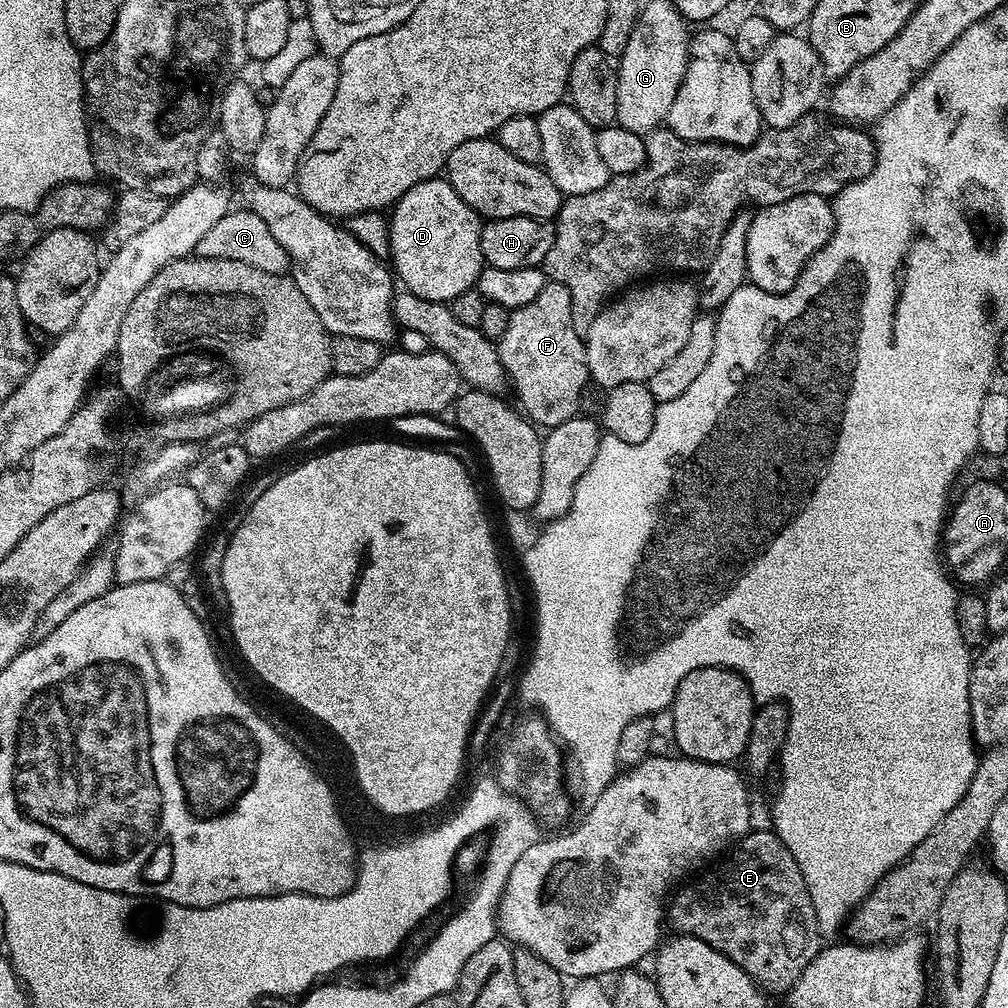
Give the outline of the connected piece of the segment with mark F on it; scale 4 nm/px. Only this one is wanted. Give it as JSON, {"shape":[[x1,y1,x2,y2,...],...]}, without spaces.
{"shape":[[548,280,531,302,511,309,511,314,510,326,498,341,502,366,514,392,516,388,523,415,541,429,557,428,580,412,580,392,590,382,584,337,574,330,570,290]]}

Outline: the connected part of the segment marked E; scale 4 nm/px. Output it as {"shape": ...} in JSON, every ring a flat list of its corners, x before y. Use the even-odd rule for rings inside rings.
{"shape":[[749,831,736,846,740,848,733,847,717,868,710,869,705,876,692,878,697,880,689,879,680,886,685,888,677,887,667,905,666,916,670,924,672,920,677,933,706,941,714,946,714,950,726,954,730,962,742,966,742,970,746,970,765,993,784,994,791,990,802,970,806,970,808,963,819,954,822,933,814,914,814,902,810,902,810,890,806,890,806,882,802,878,802,870,798,870,798,862,794,862,794,854,786,850,775,831,767,831]]}

